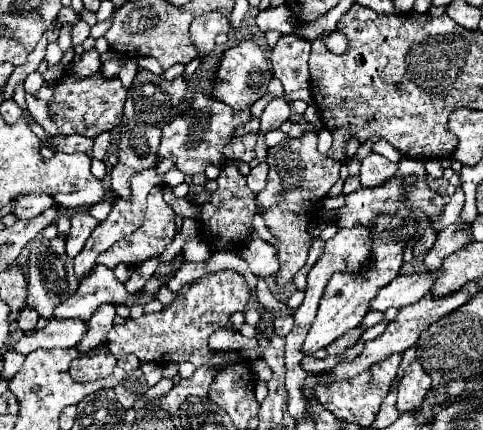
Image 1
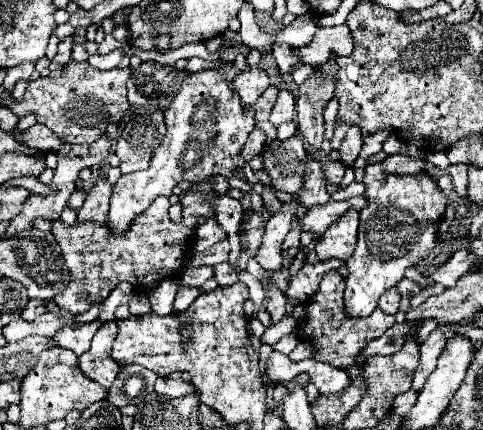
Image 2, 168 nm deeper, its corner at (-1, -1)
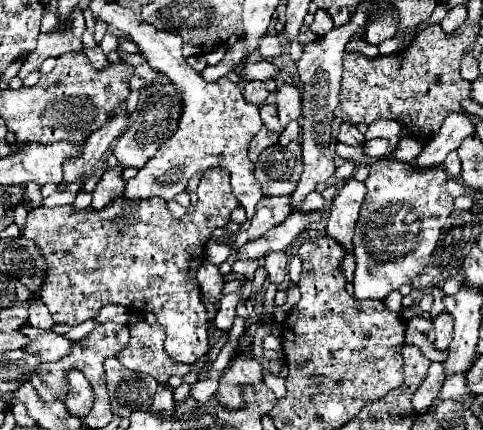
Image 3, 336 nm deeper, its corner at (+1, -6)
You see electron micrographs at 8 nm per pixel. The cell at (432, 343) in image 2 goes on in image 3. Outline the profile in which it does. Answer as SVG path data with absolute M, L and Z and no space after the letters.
M442 310L434 320L436 330L436 348L446 350L454 338L454 318L450 318L448 310Z

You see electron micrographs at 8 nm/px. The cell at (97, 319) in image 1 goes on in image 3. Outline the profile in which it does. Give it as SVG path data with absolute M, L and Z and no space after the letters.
M24 324L20 328L20 332L26 334L26 338L30 340L22 350L26 350L28 354L40 356L42 362L54 362L54 360L66 356L70 352L70 346L74 344L52 330L38 330L30 324Z

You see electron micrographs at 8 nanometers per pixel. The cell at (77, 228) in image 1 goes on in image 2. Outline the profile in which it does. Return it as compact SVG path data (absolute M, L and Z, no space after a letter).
M106 177L98 179L98 183L88 193L84 205L78 211L78 221L94 221L98 225L106 225L106 213L112 197L112 185Z

